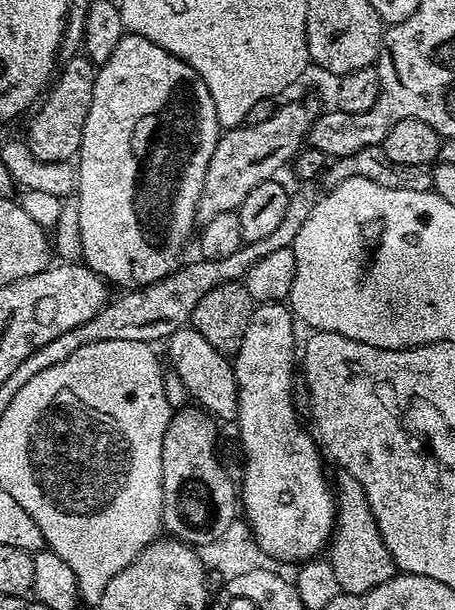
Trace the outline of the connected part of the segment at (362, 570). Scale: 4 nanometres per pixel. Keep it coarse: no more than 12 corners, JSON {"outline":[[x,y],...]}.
{"outline":[[360,480],[332,482],[328,560],[343,594],[396,573]]}

